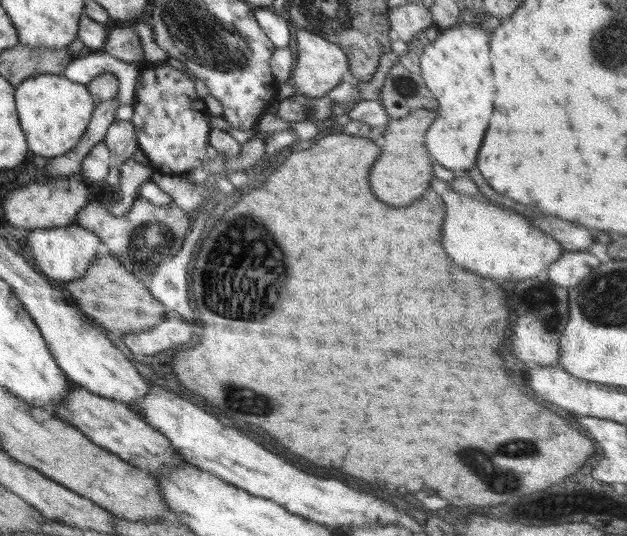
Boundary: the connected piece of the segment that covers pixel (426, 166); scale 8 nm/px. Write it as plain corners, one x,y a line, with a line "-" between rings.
419,109
407,117
391,119
386,133
383,133
385,144
381,148
381,155
371,169
371,189
377,199
395,207
405,207
417,201
430,189
430,183
436,176
431,166
431,154
425,147
425,133
435,121
435,117
436,110

